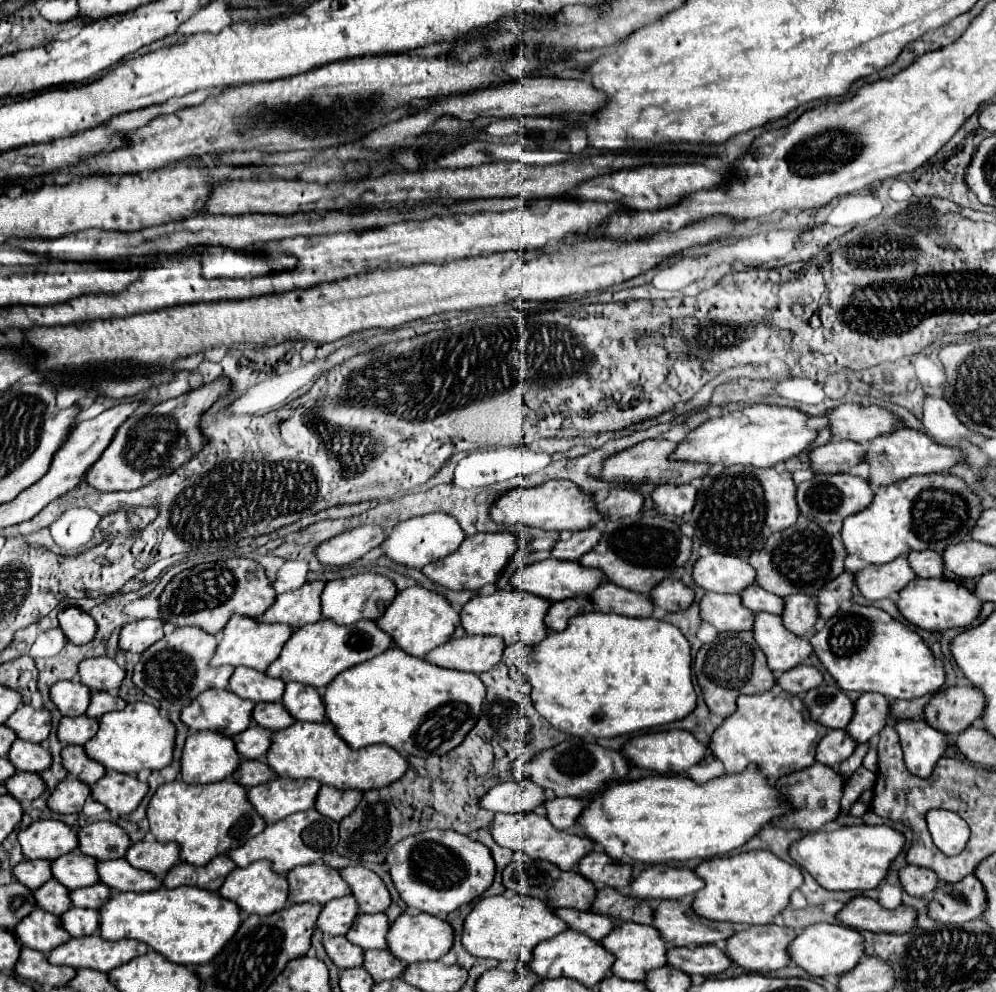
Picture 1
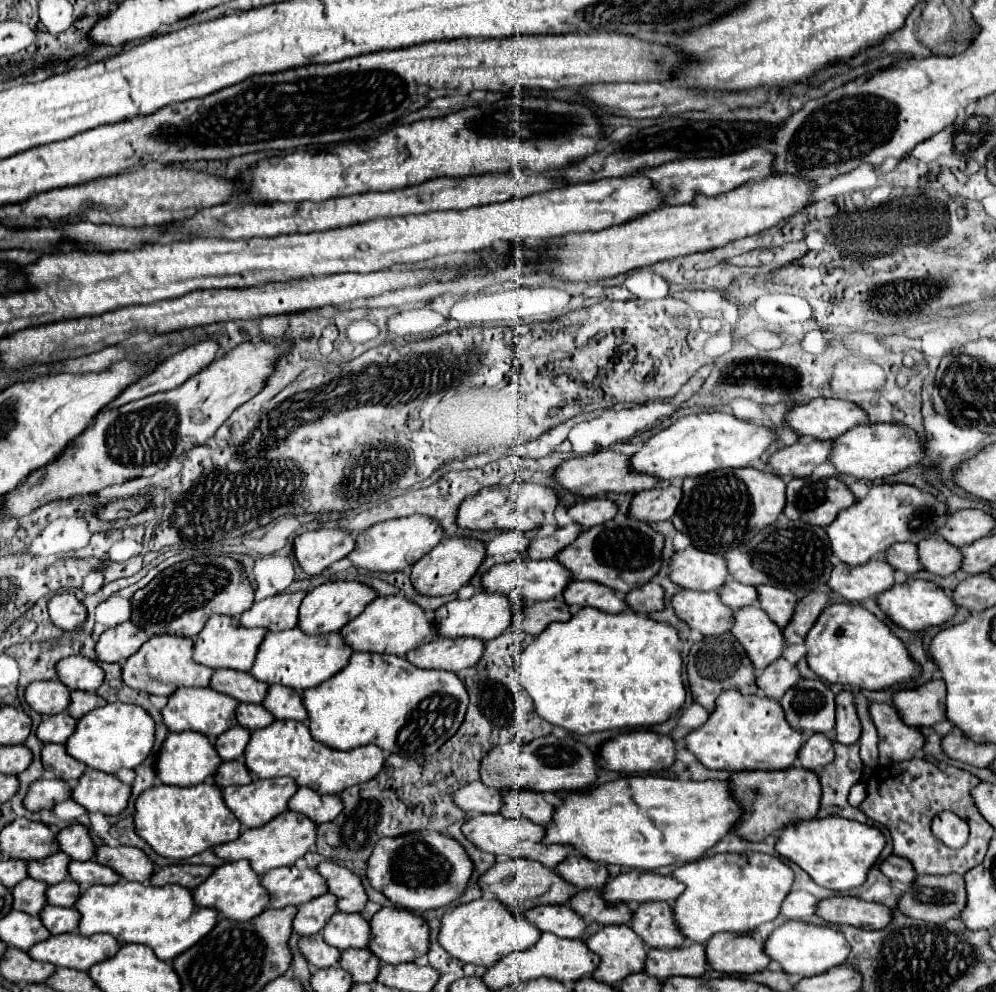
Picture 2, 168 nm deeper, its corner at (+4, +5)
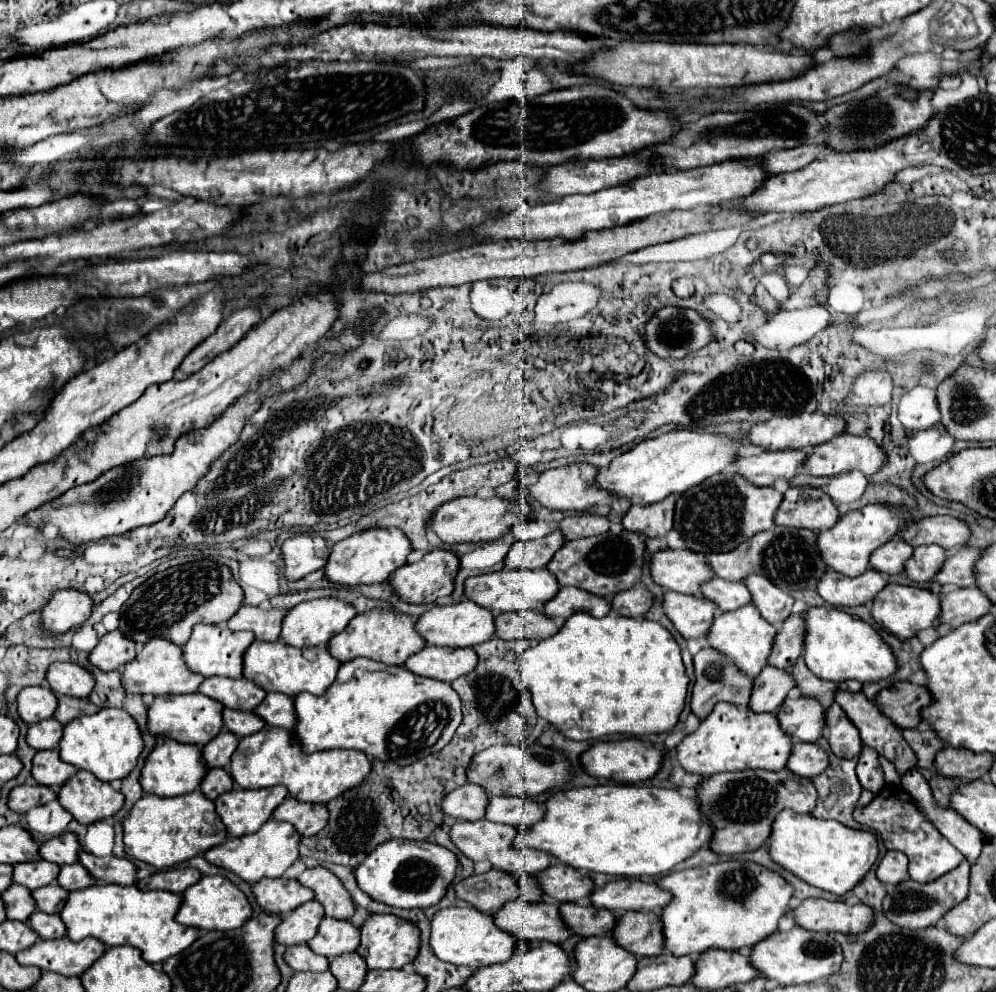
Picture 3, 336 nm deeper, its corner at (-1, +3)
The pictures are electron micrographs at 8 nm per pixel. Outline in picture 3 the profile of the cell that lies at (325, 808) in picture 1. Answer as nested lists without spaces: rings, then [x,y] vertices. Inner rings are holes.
[[[285,798],[277,810],[273,810],[273,820],[289,822],[299,832],[299,836],[313,836],[325,828],[327,808],[323,804],[303,804],[295,798]]]

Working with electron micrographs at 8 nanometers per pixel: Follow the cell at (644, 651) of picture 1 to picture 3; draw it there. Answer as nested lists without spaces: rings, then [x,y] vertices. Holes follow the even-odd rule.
[[[585,612],[573,614],[557,634],[521,654],[521,678],[529,684],[537,714],[571,740],[591,740],[607,734],[643,736],[669,732],[679,720],[689,686],[679,646],[661,624],[644,616],[625,618],[609,614],[593,618]]]

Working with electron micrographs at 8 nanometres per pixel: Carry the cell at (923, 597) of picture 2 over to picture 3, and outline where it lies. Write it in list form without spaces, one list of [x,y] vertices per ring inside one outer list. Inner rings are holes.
[[[887,584],[873,600],[873,608],[871,608],[871,616],[873,616],[875,624],[885,628],[899,640],[913,638],[919,630],[931,628],[937,622],[939,612],[941,612],[941,604],[939,604],[937,594],[933,594],[929,590],[913,588],[913,586],[899,586],[899,584]]]

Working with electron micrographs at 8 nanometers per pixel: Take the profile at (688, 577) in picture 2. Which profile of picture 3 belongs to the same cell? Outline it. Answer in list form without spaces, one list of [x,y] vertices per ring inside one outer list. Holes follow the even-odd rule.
[[[687,548],[655,552],[649,572],[655,584],[681,594],[699,594],[699,586],[715,576],[705,556]]]

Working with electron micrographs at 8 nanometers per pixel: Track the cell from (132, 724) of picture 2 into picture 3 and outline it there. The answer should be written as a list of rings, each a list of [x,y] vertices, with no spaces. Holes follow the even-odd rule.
[[[101,708],[91,716],[75,718],[73,722],[65,724],[59,742],[59,758],[63,762],[73,764],[81,770],[89,770],[101,782],[125,778],[135,768],[141,750],[143,740],[135,720],[125,710],[117,708]]]

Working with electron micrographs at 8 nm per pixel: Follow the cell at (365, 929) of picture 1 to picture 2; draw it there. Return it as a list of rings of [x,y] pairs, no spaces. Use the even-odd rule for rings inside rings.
[[[336,912],[324,928],[324,940],[340,950],[346,948],[368,948],[368,938],[372,938],[370,922],[362,914]]]

